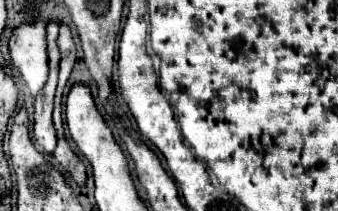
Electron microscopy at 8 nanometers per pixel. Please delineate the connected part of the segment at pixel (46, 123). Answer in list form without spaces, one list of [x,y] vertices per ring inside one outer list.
[[[50,22],[48,24],[48,58],[50,58],[50,74],[42,90],[36,94],[36,104],[34,104],[34,138],[38,146],[46,152],[52,154],[56,148],[56,130],[52,124],[52,104],[54,104],[54,90],[56,90],[56,80],[58,80],[58,64],[60,64],[60,50],[58,50],[58,24]]]

